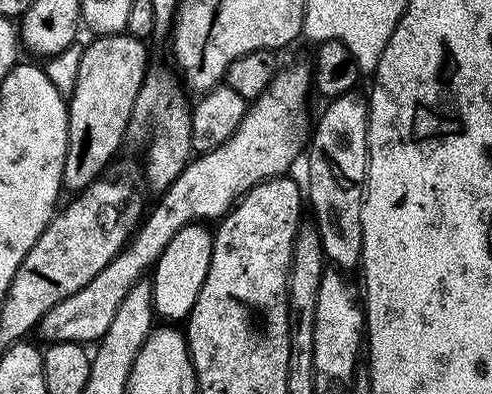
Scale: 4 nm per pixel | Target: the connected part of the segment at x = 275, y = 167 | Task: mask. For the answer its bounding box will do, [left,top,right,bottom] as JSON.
[37,63,312,346]

